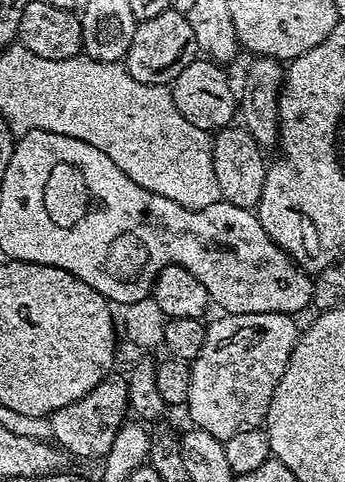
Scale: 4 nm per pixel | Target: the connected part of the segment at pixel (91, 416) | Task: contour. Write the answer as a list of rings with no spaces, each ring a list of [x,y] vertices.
[[[107,374],[106,379],[100,381],[100,385],[96,385],[96,389],[92,389],[92,393],[83,395],[78,401],[72,401],[72,405],[64,405],[62,409],[56,409],[50,414],[48,418],[52,425],[53,442],[57,444],[67,456],[79,455],[82,459],[101,460],[111,449],[112,443],[116,439],[116,435],[120,432],[123,423],[127,422],[129,411],[130,401],[128,399],[127,376],[125,374]]]

